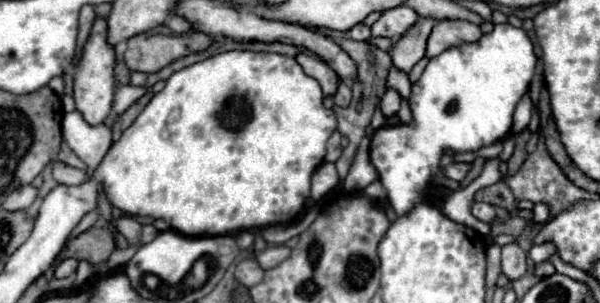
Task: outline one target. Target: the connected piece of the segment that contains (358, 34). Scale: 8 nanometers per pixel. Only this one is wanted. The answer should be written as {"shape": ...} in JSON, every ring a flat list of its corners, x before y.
{"shape":[[357,23,355,27,351,27,351,29,347,31,347,37,355,39,355,41,363,41,363,39,369,39,369,37,371,37,371,31,369,31,369,27,367,27,367,25]]}

